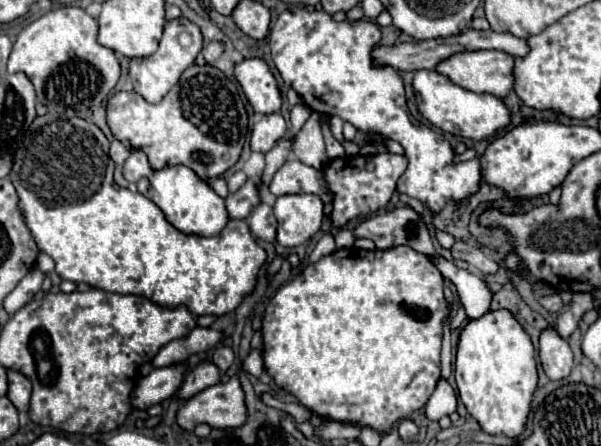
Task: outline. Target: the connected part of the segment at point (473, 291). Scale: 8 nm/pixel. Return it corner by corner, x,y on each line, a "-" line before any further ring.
439,254
427,256
427,258
437,266
437,270
443,274
445,280
453,282
469,320
477,320
483,314
487,314
489,304
491,304
491,290
487,288
487,284
483,282
479,274
461,270
451,260
445,260

